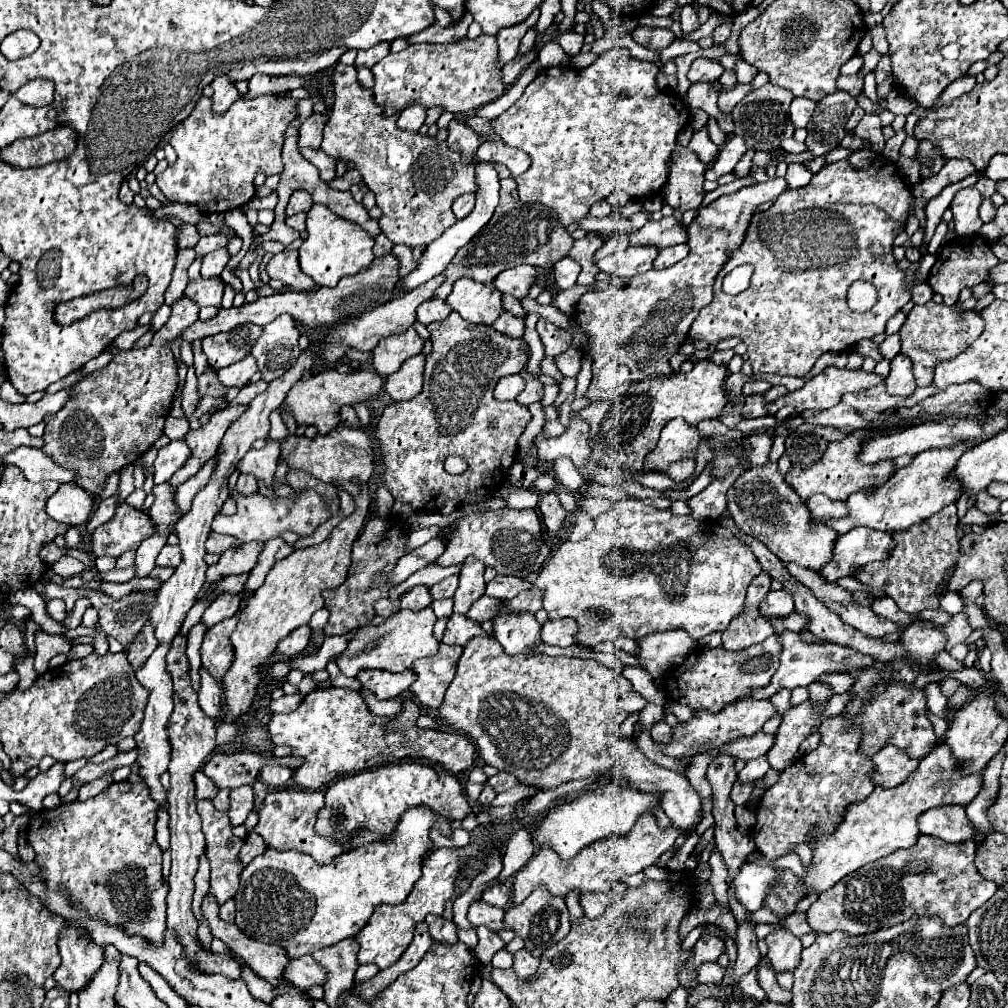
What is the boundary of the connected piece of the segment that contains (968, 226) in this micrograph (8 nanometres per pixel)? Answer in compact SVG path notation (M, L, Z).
M962 188L956 192L950 210L954 214L958 236L978 234L978 230L982 228L982 220L978 216L980 204L982 204L982 194L976 188Z

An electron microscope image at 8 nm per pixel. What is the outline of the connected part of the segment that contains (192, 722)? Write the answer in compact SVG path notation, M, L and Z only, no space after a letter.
M176 634L170 650L166 654L166 670L172 676L174 684L174 712L168 722L168 738L172 746L172 760L170 760L170 790L168 790L168 814L170 814L170 850L172 850L172 874L170 874L170 890L168 890L168 928L178 934L178 940L184 946L184 954L190 962L196 962L198 968L206 970L208 974L224 974L228 978L240 978L240 964L224 954L204 952L196 938L196 918L190 910L192 894L194 894L194 876L198 870L198 860L204 854L204 834L200 830L200 818L196 812L194 800L194 774L208 762L210 754L216 750L216 726L214 720L208 718L196 698L196 690L192 688L190 680L190 664L186 658L186 636Z

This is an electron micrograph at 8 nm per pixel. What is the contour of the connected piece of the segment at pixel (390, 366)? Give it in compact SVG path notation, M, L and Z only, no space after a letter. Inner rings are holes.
M410 328L410 330L406 330L406 334L384 338L372 352L372 364L374 364L376 372L386 378L386 376L398 372L404 360L420 354L422 348L424 348L422 338L418 336L418 332L414 328Z

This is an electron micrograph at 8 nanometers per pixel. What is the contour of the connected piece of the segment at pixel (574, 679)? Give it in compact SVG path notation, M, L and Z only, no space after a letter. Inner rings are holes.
M484 634L472 638L464 646L464 652L458 662L456 678L450 682L444 702L438 708L438 718L454 732L466 734L472 740L472 744L478 748L480 758L488 766L514 774L522 784L532 784L552 790L564 782L586 778L600 772L608 776L610 774L626 776L630 780L630 786L642 792L660 794L660 806L664 814L672 820L676 828L686 828L686 834L692 834L692 830L688 828L696 826L698 810L702 804L698 794L694 794L694 788L690 786L688 778L650 762L630 738L626 740L618 738L620 724L630 714L642 710L646 704L648 704L646 698L632 688L630 680L626 680L616 670L598 664L596 660L566 658L566 656L552 658L545 654L510 656L504 652L498 640ZM614 766L620 766L620 770L612 772Z

